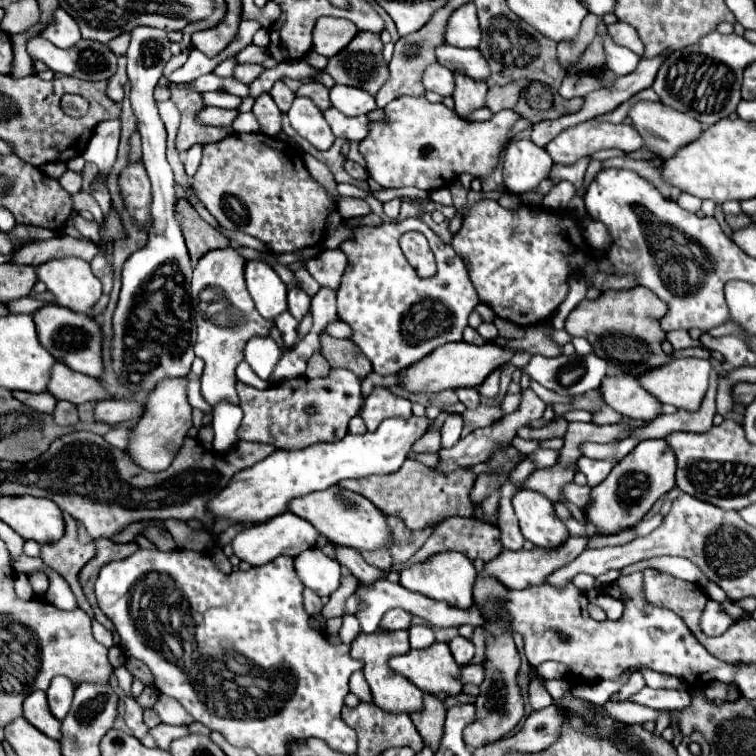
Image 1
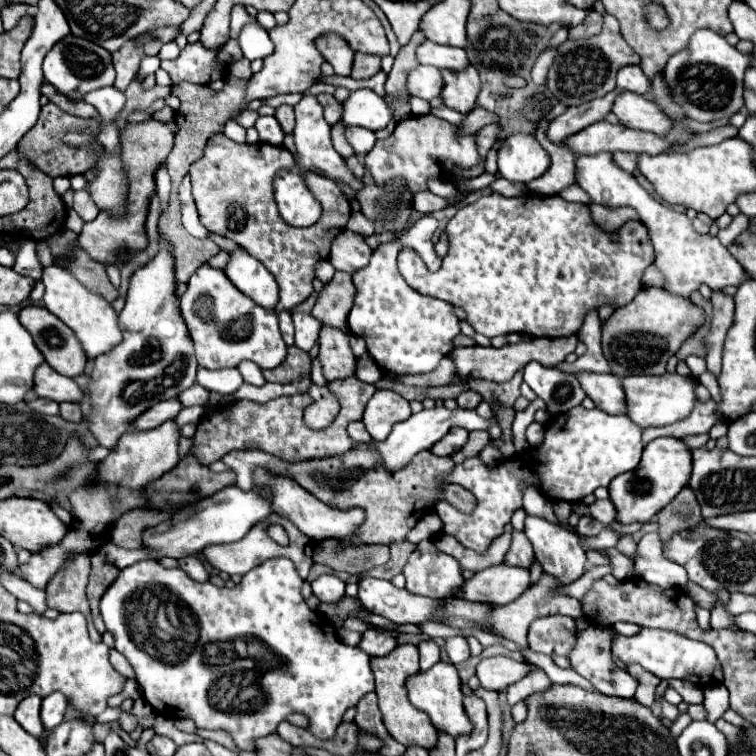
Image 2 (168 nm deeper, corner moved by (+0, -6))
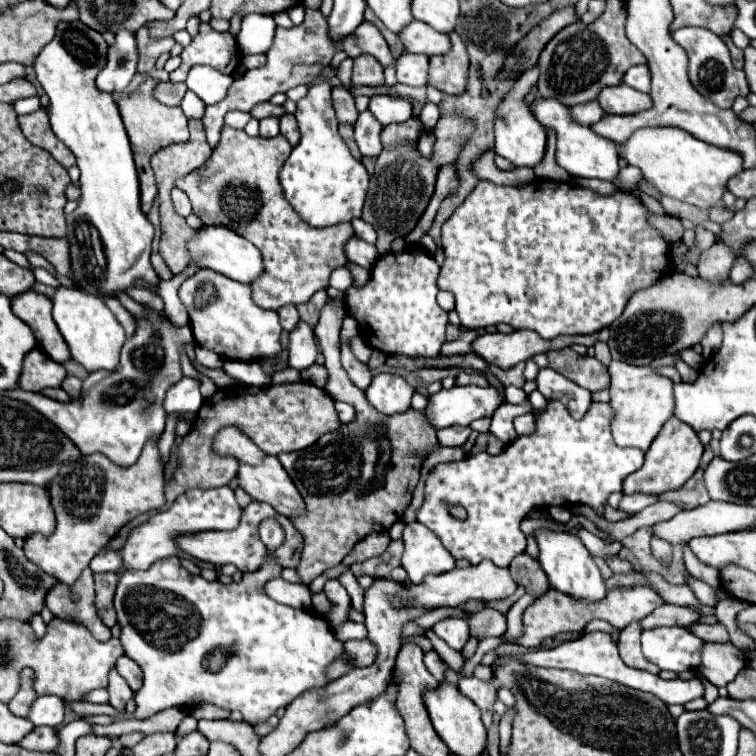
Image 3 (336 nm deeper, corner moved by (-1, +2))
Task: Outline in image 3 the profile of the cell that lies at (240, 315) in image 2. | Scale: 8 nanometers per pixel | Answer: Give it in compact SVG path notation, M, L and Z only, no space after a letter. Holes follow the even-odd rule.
M200 269L180 285L178 297L188 309L190 327L200 347L218 353L222 359L240 361L258 361L264 357L280 355L282 327L278 313L258 307L252 301L252 291L248 285L236 283L216 271Z

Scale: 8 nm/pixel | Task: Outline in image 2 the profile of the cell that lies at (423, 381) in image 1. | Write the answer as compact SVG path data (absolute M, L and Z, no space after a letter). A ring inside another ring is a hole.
M571 335L571 337L559 337L559 339L525 339L517 345L503 345L501 349L473 345L473 347L453 349L449 353L449 359L457 367L455 371L457 377L475 377L475 379L485 379L485 381L509 381L519 369L523 369L531 361L539 361L547 367L553 367L565 361L565 357L575 351L577 341L579 341L577 335Z

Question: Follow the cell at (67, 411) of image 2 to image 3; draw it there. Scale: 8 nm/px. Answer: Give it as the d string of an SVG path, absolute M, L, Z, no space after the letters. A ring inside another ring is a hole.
M68 375L66 379L64 379L64 383L62 383L62 389L72 397L72 399L76 399L78 395L80 395L80 389L82 389L82 381L78 379L78 377L72 377L72 375Z

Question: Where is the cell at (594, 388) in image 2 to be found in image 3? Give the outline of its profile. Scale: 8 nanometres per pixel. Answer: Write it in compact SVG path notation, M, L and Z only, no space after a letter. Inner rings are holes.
M560 349L560 351L550 351L548 353L550 367L580 387L588 391L600 391L610 385L610 375L608 369L596 359L588 355L576 355L572 349Z

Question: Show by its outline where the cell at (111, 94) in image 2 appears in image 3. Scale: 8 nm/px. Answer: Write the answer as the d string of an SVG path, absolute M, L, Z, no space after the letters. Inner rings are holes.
M120 31L120 35L116 35L116 43L108 49L108 63L96 77L96 87L104 93L124 91L136 73L136 63L136 37L130 31Z

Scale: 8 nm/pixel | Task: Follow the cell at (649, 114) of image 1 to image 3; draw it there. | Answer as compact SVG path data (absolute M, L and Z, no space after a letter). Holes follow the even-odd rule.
M624 83L600 91L598 103L606 113L614 113L614 115L634 115L652 109L650 95L640 93Z

